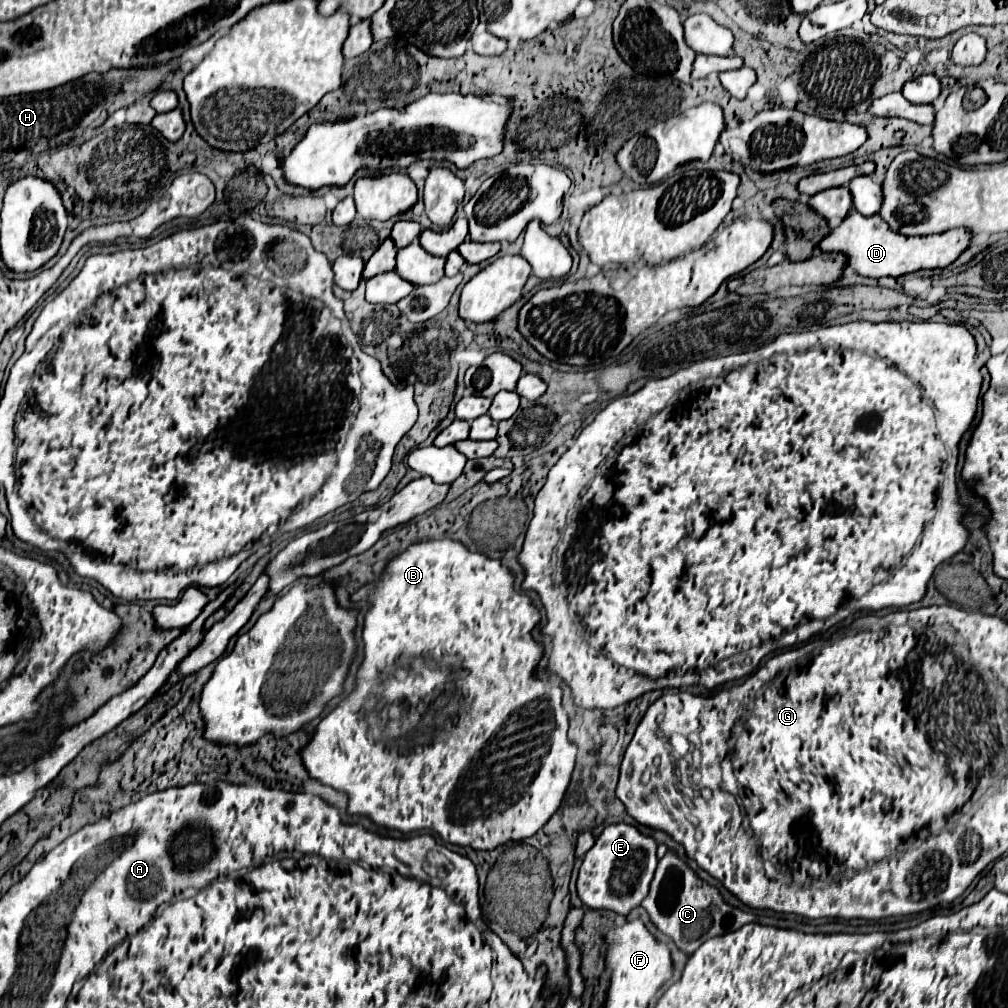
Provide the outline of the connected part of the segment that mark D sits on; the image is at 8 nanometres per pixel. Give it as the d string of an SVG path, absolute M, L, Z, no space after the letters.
M849 212L845 220L819 242L817 248L821 252L845 254L847 268L855 270L859 276L881 278L881 276L901 276L925 268L945 268L969 246L969 242L971 236L963 228L931 236L903 236L891 232L879 216L861 216L859 212Z

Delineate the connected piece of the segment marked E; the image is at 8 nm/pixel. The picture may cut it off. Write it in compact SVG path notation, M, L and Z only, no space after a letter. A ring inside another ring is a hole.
M625 822L605 826L605 830L595 840L595 846L585 854L583 864L579 868L579 898L585 906L591 908L607 908L619 914L629 914L647 896L649 882L657 866L655 852L657 842L651 836L639 832L635 826Z

